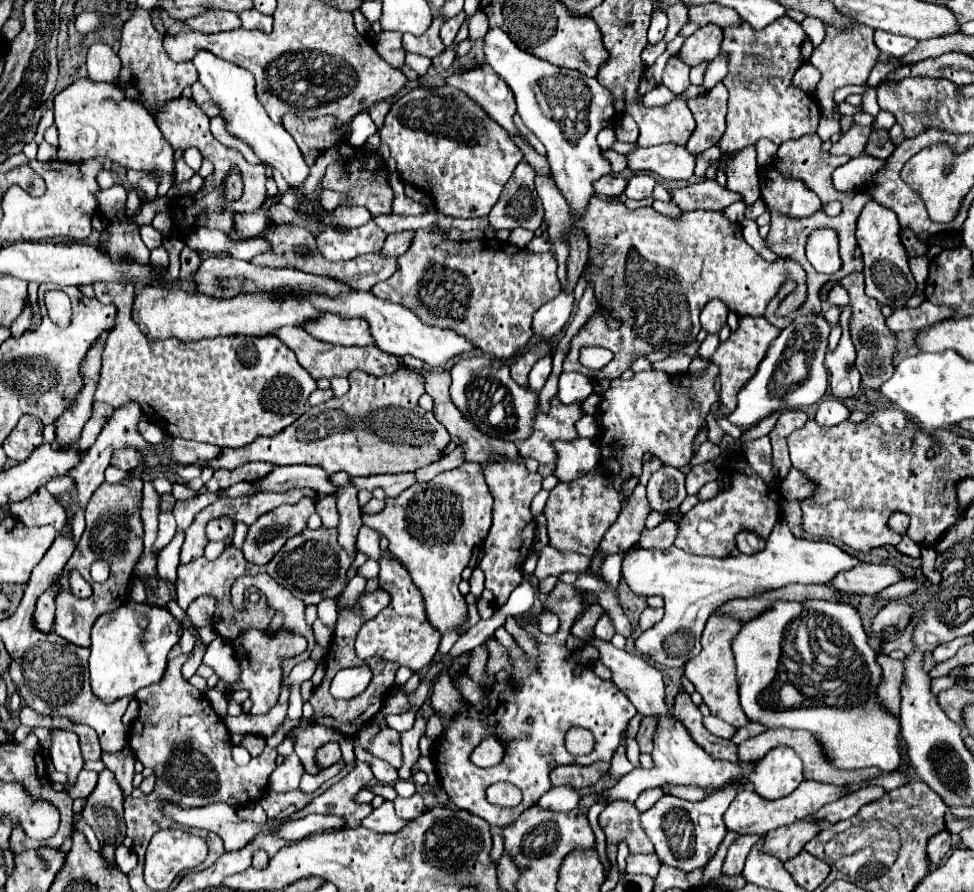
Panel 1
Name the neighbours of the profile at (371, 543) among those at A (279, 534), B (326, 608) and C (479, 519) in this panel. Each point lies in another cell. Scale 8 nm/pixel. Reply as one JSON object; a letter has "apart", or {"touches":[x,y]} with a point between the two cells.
{"A":"apart","B":"apart","C":{"touches":[371,528]}}

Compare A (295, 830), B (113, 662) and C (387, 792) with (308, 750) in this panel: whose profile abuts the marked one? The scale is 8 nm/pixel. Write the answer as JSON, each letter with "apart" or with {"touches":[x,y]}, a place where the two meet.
{"A":"apart","B":"apart","C":"apart"}

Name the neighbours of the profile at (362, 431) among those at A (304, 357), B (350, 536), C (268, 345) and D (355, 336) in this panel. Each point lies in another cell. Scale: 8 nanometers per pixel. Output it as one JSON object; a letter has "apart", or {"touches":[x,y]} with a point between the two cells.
{"A":{"touches":[373,374]},"B":{"touches":[341,470]},"C":{"touches":[266,435]},"D":"apart"}

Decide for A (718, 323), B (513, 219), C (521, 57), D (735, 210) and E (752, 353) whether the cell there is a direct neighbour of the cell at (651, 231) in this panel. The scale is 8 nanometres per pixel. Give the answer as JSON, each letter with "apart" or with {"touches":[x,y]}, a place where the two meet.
{"A":{"touches":[706,305]},"B":{"touches":[539,197]},"C":{"touches":[562,193]},"D":{"touches":[728,218]},"E":{"touches":[751,316]}}

